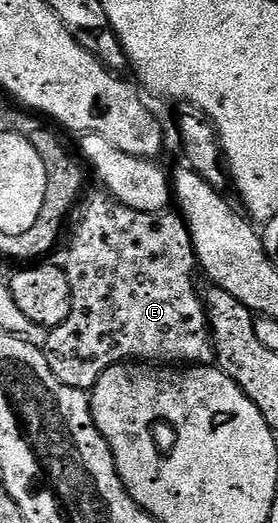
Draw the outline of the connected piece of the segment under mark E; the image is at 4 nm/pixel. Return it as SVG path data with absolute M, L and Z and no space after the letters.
M100 193L86 204L85 215L63 261L73 299L69 318L48 331L51 372L55 372L63 384L89 392L107 368L130 360L160 360L165 364L212 363L215 358L213 332L209 329L206 303L202 295L201 298L197 295L199 267L188 224L180 213L141 214L108 193Z

